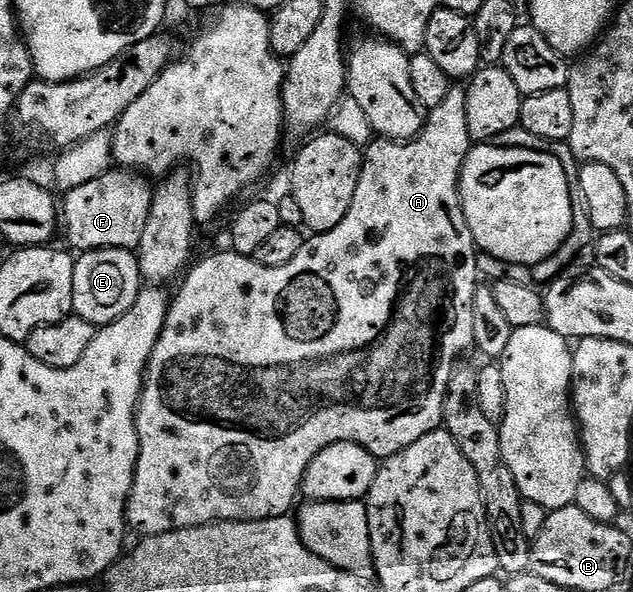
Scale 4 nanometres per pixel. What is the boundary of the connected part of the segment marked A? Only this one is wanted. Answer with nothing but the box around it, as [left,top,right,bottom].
[126,86,480,537]

